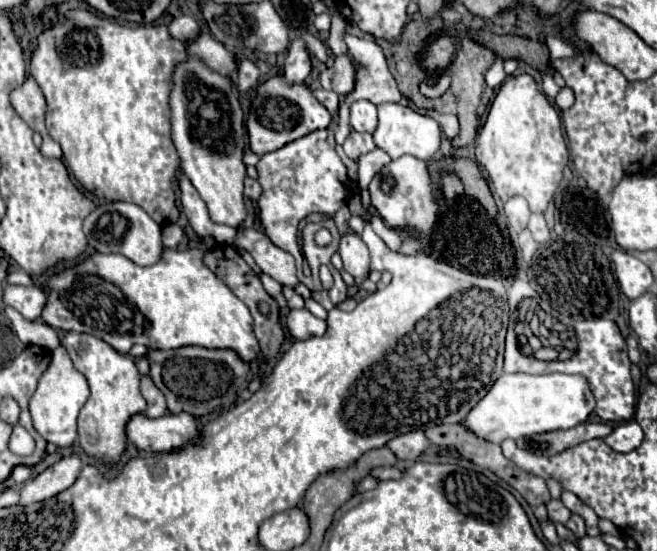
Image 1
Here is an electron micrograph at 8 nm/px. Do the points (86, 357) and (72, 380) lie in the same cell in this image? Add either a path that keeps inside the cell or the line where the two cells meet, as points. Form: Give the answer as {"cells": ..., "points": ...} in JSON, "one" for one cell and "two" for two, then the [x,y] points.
{"cells":"two","points":[[60,344],[67,350],[73,365],[87,378],[90,387],[89,398],[78,416],[77,443]]}

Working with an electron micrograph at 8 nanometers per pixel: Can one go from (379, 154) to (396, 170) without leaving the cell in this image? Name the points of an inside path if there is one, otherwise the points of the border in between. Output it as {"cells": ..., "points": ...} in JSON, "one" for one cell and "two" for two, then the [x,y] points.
{"cells":"two","points":[[367,189],[371,179],[392,160]]}

